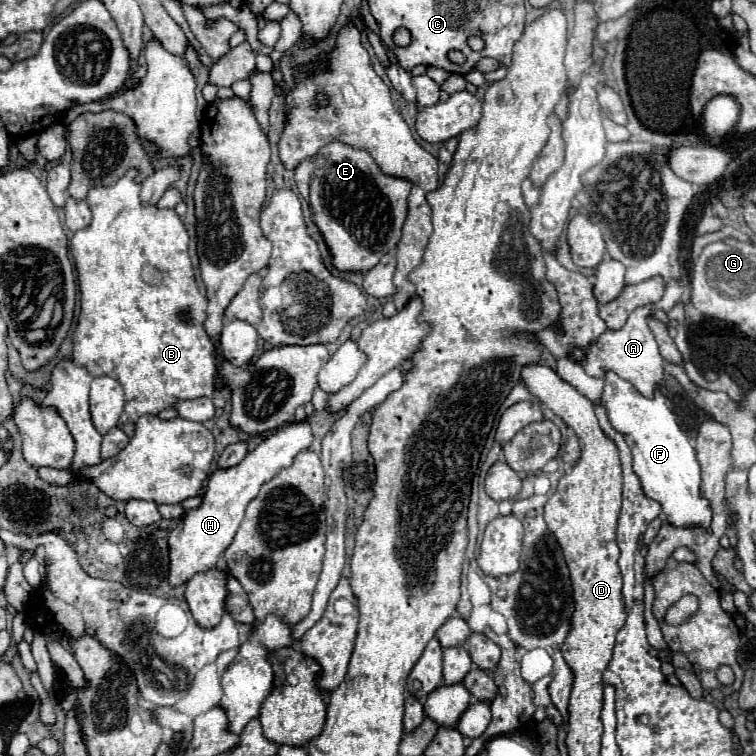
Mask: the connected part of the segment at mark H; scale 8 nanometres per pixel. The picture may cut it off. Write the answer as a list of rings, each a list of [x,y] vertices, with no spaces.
[[[310,422],[302,424],[290,424],[280,430],[276,430],[272,436],[268,436],[264,442],[260,442],[252,452],[246,454],[246,458],[228,470],[216,470],[210,476],[206,494],[202,498],[202,504],[194,510],[188,510],[184,518],[180,520],[179,526],[174,528],[168,537],[169,558],[170,558],[170,584],[178,586],[190,576],[198,572],[206,572],[210,568],[216,568],[220,562],[220,556],[232,542],[248,502],[260,492],[260,486],[274,478],[278,470],[292,464],[294,456],[300,450],[310,448],[314,436]]]

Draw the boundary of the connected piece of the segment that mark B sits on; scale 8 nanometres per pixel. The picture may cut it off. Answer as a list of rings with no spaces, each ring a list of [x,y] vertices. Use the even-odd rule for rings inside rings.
[[[132,168],[114,186],[92,188],[88,192],[92,222],[78,230],[70,240],[70,253],[82,292],[82,310],[72,336],[72,358],[76,364],[86,364],[92,376],[114,376],[124,386],[126,408],[118,428],[130,438],[134,436],[134,424],[140,416],[158,414],[176,400],[212,396],[216,390],[214,344],[202,326],[208,300],[198,292],[192,260],[188,256],[188,230],[174,208],[158,208],[154,204],[144,206],[140,202],[142,184],[136,182],[136,176],[138,170]],[[182,312],[190,316],[190,322],[182,322],[178,316]]]

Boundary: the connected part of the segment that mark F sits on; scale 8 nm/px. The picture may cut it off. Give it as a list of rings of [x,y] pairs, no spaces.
[[[606,372],[604,392],[600,398],[602,408],[608,412],[608,420],[616,432],[620,432],[632,450],[634,472],[638,474],[646,496],[662,504],[662,512],[668,524],[674,526],[702,526],[710,528],[712,512],[708,500],[700,496],[700,464],[688,436],[680,430],[674,412],[668,406],[662,388],[654,390],[652,398],[642,396],[630,382],[622,380],[614,372]]]

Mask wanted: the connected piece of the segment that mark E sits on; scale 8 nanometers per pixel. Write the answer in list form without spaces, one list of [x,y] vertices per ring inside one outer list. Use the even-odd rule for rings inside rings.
[[[330,142],[316,156],[306,158],[294,168],[294,180],[300,194],[312,208],[312,218],[326,238],[326,244],[334,256],[334,266],[338,270],[368,272],[386,252],[396,248],[402,234],[402,224],[406,220],[406,198],[410,194],[412,182],[384,174],[366,150],[354,150],[342,142]]]

